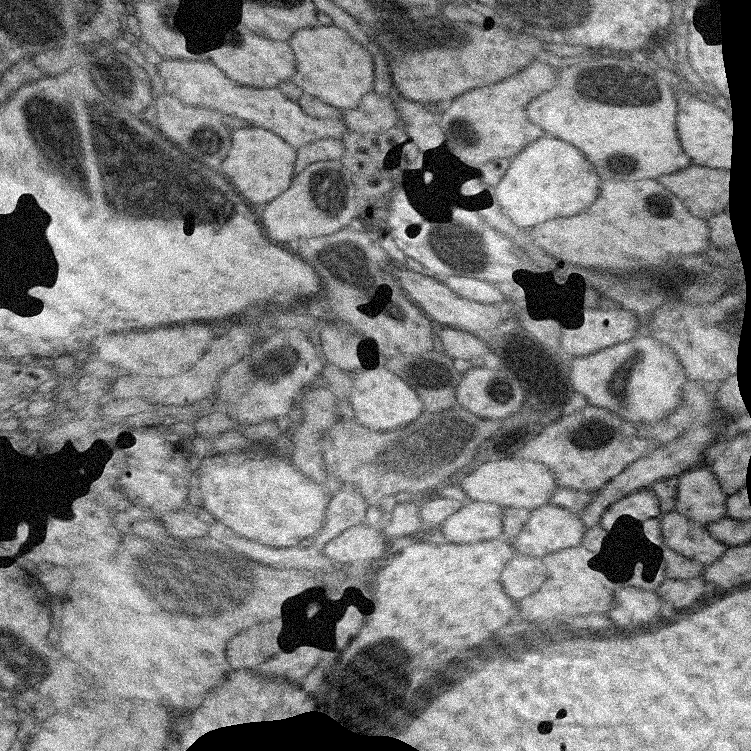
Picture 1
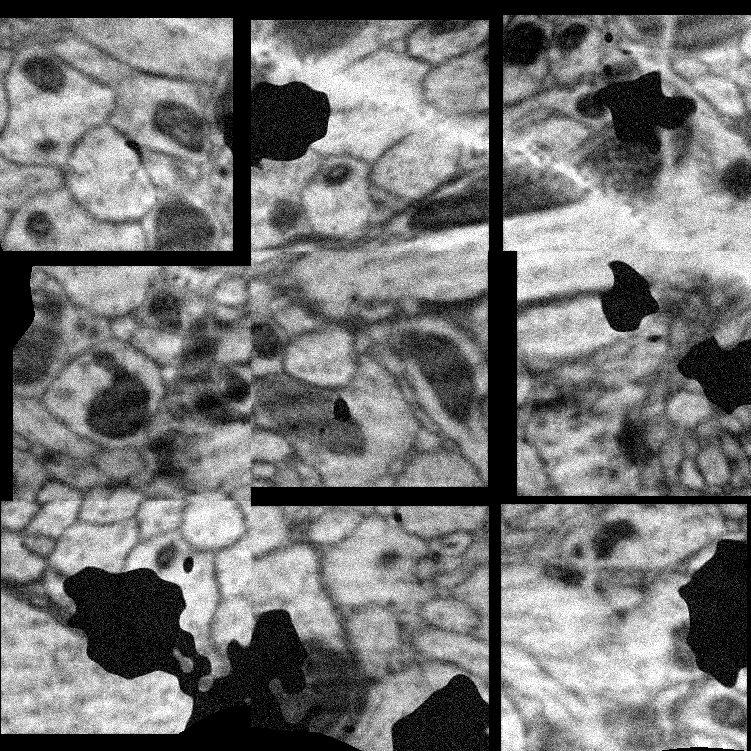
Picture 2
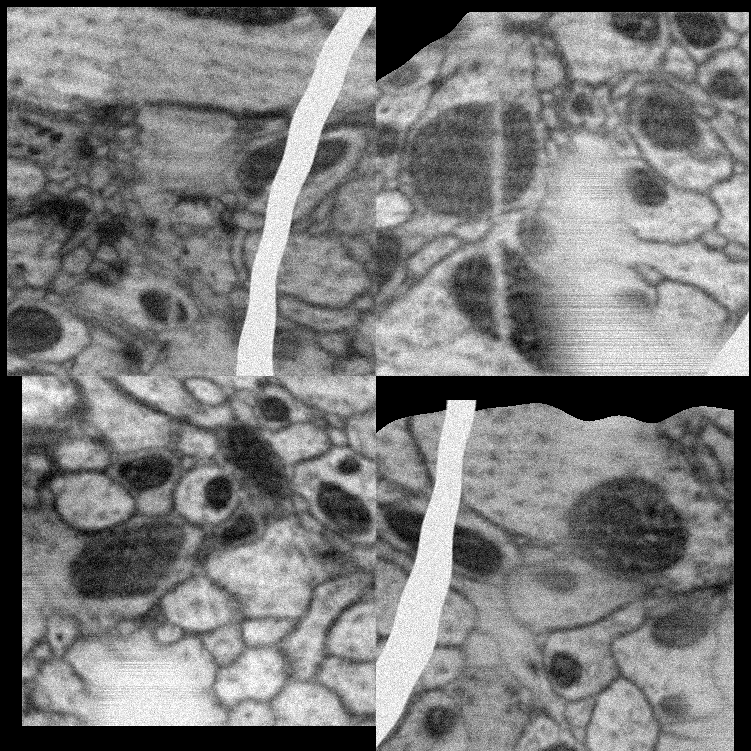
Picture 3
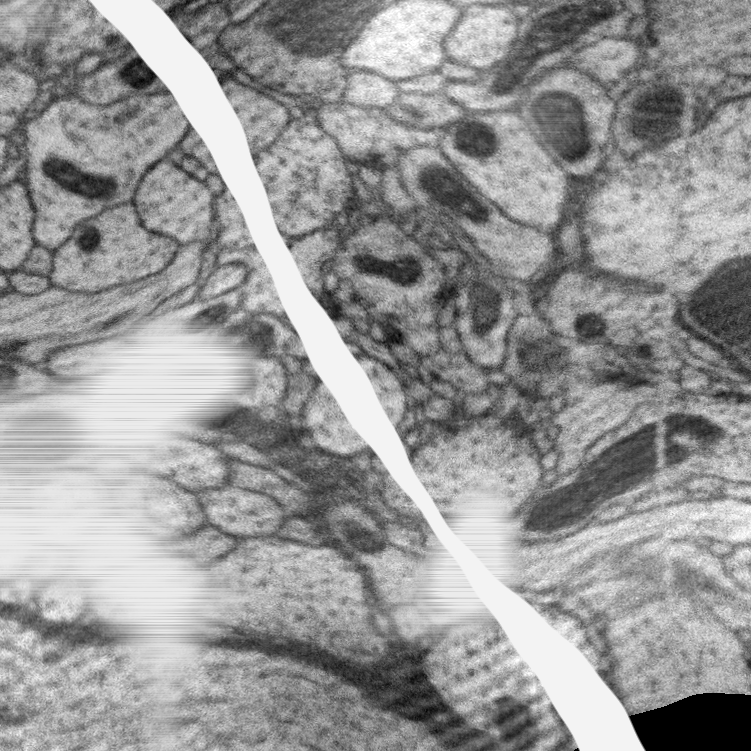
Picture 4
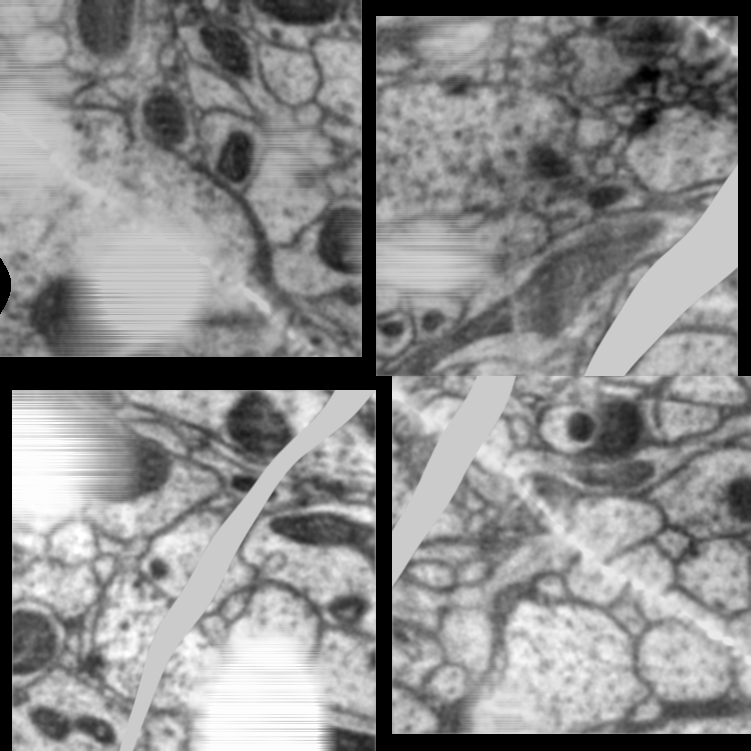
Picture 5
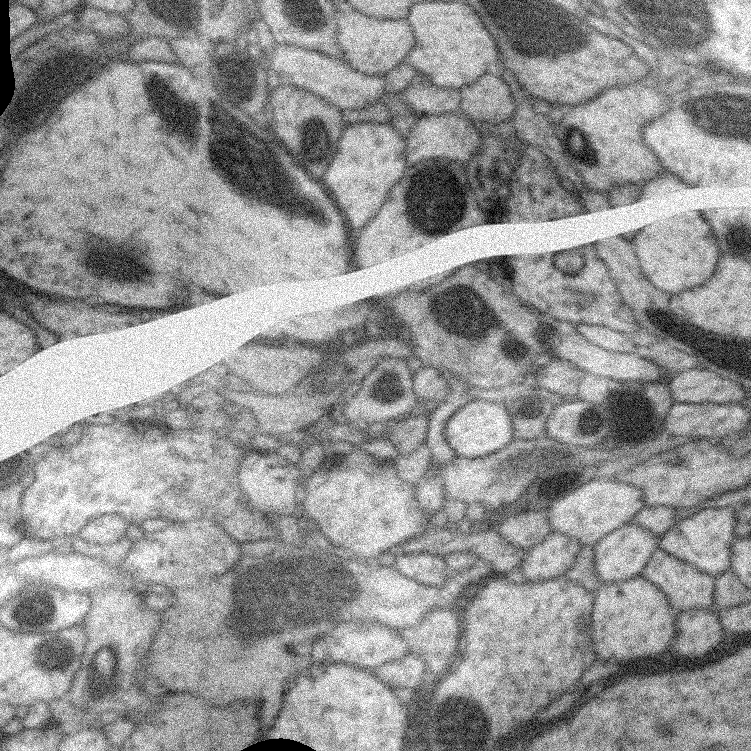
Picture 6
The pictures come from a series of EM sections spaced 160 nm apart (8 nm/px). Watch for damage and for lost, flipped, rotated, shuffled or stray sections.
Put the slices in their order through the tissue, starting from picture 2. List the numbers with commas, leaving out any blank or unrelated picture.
2, 3, 1, 6, 5, 4

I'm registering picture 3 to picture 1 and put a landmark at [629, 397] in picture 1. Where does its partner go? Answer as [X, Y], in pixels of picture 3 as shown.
[346, 502]

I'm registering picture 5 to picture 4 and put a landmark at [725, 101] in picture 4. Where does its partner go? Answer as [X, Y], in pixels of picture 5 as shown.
[108, 110]

